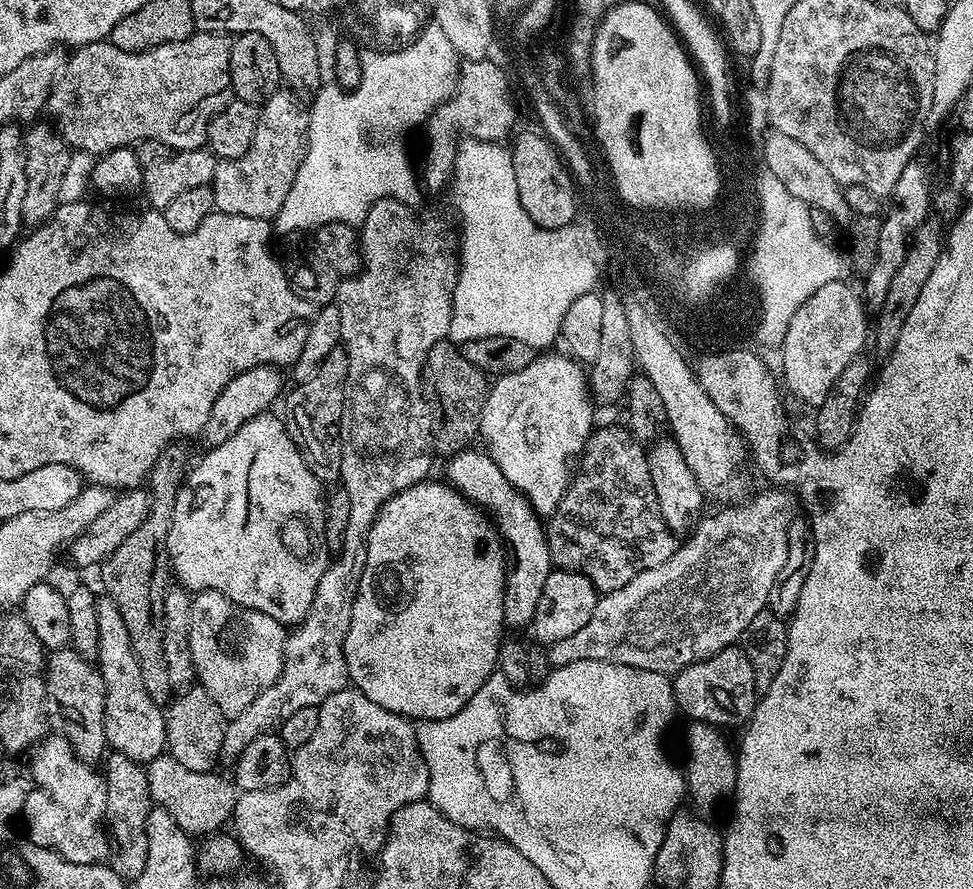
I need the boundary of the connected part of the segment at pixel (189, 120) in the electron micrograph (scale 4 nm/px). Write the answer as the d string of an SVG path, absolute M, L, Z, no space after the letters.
M198 31L193 32L190 38L186 38L182 42L170 42L157 48L151 48L145 52L118 50L118 46L114 46L108 40L99 40L93 44L81 44L73 51L76 53L67 59L64 65L64 71L61 72L59 80L56 81L56 85L53 86L51 94L48 95L48 103L46 105L47 115L50 114L53 116L51 119L54 121L56 131L64 137L68 147L77 153L89 152L91 154L103 154L112 152L116 148L135 146L144 139L166 142L166 145L173 148L173 150L205 147L208 139L208 128L211 126L213 118L234 98L232 94L232 83L230 82L231 49L232 40L229 37L222 36L219 32Z

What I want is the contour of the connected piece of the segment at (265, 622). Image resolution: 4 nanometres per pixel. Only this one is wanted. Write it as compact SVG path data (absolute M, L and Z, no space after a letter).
M208 588L204 592L195 593L191 597L192 611L189 632L190 654L199 683L214 698L218 710L226 718L242 714L262 690L266 690L278 678L284 665L284 642L286 639L285 625L279 624L268 614L262 614L253 608L244 608L235 604L225 592L217 588Z

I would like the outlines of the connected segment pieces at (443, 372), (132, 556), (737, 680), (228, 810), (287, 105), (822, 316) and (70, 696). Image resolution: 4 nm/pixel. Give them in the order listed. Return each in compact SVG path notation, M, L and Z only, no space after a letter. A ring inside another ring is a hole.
M447 339L439 340L430 350L424 363L423 379L436 391L440 399L438 416L444 419L444 429L434 436L434 448L444 458L451 458L473 443L480 436L480 419L484 401L488 398L490 380L485 373L478 371L470 362L466 362L463 351Z
M173 442L166 450L162 450L146 481L146 488L152 501L146 514L146 522L142 522L142 526L138 526L138 530L134 530L134 534L130 534L130 538L126 538L126 542L122 542L122 546L118 546L118 550L114 550L114 554L102 565L104 584L108 587L107 595L118 606L122 622L126 622L126 634L130 634L130 646L142 670L142 682L150 698L159 705L163 705L174 692L163 652L163 602L165 589L170 584L170 580L167 580L170 572L166 567L166 557L172 515L190 468L188 452L184 446L183 443Z
M733 646L724 648L718 654L706 658L702 662L694 662L686 666L681 672L675 673L672 680L672 693L676 696L676 706L681 713L688 715L689 721L700 720L703 716L710 718L710 724L719 726L724 730L734 730L734 722L724 720L737 720L742 726L747 725L756 708L758 689L754 682L754 666L750 666L750 658L746 658L743 647ZM724 680L724 692L732 692L738 702L724 702L724 708L718 710L714 702L714 690Z
M162 755L147 761L148 789L152 795L153 805L165 808L172 815L171 823L187 834L204 832L216 834L223 824L227 825L232 818L236 805L238 789L231 779L219 776L219 771L199 772L188 770L170 755Z
M277 90L260 108L258 130L254 142L240 160L220 160L214 170L211 186L216 199L216 211L242 214L246 218L271 221L282 210L290 186L308 152L308 118L306 108L299 104L297 93Z
M835 280L822 286L822 290L814 290L814 294L798 306L794 318L790 318L790 326L782 341L783 387L788 387L804 404L820 405L830 394L834 382L838 382L838 374L842 374L842 370L863 353L860 351L864 343L869 343L870 320L868 324L867 314L861 293L857 289L855 292L844 280Z
M71 646L49 651L42 672L44 693L48 696L50 724L59 735L65 736L70 746L85 762L96 762L108 748L106 738L106 686L99 667L89 657Z

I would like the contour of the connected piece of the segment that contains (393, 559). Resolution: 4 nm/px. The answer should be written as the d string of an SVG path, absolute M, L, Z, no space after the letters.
M425 482L415 484L406 490L397 492L396 495L390 497L382 506L382 510L376 515L376 521L372 523L372 529L368 535L368 549L366 550L366 566L362 570L362 578L358 586L358 594L354 602L354 610L350 620L350 630L346 634L346 642L344 643L344 657L346 658L346 666L348 667L348 679L361 692L366 694L366 698L370 698L370 702L378 702L378 706L382 706L386 710L390 710L399 716L406 716L416 722L425 720L445 720L454 714L458 714L458 710L462 710L466 706L466 702L470 702L470 698L474 698L474 694L478 694L478 690L490 678L492 672L497 671L496 659L502 656L502 637L506 632L504 622L504 573L506 571L506 549L501 541L499 532L496 531L495 523L481 509L477 508L472 501L465 498L462 493L457 492L451 484L441 482L441 484L432 484L433 482Z

